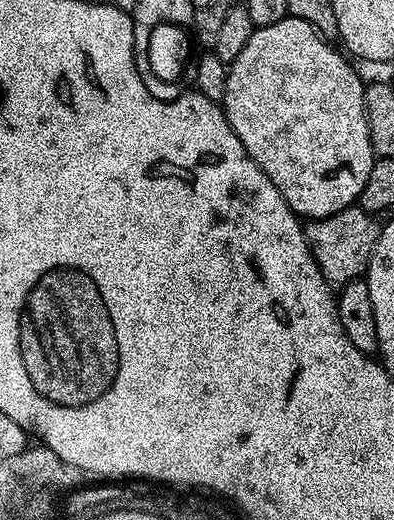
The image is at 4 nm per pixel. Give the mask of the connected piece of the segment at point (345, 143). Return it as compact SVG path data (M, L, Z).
M289 17L274 25L255 28L250 41L246 41L246 49L242 49L242 53L238 53L236 60L229 66L228 76L226 77L226 93L222 104L230 129L234 129L238 141L242 141L248 156L260 166L262 173L266 173L266 177L270 177L270 181L278 189L278 193L282 193L282 197L288 202L288 208L305 220L330 217L342 209L353 206L360 198L362 189L366 185L366 177L370 177L370 169L374 162L372 138L370 137L370 129L366 121L366 109L364 108L365 80L360 80L359 73L347 63L349 60L339 50L336 52L328 43L331 42L321 35L314 25L310 25L310 21L305 19Z

